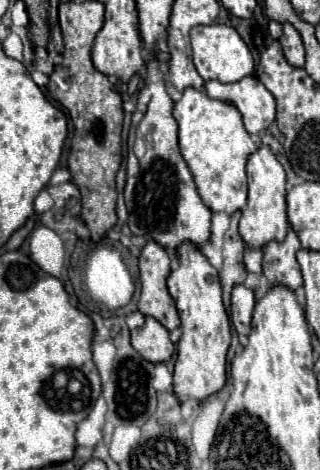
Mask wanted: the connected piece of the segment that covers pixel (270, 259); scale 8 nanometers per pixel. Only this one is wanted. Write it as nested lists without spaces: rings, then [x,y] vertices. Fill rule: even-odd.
[[[290,228],[282,242],[268,242],[264,246],[264,274],[274,284],[284,284],[292,290],[302,286],[300,264],[296,262],[296,252],[300,250],[300,240],[296,232]]]

